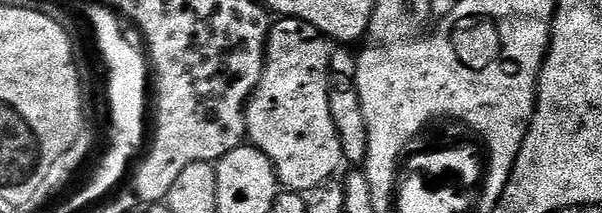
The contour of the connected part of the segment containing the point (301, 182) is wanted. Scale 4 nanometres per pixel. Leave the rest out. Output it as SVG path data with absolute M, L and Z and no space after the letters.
M292 17L278 18L269 32L261 80L245 108L248 142L273 162L280 186L290 191L311 192L330 182L343 167L329 100L330 54L330 40L315 25Z

